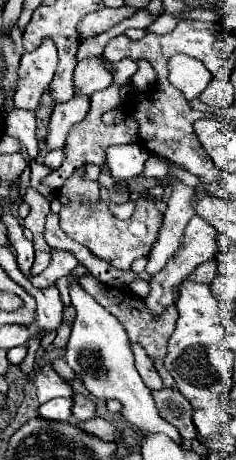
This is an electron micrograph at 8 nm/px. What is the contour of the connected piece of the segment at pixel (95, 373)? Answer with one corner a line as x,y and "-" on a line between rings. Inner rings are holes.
78,276
70,278
70,298
72,298
72,306
76,310
72,334
70,334
70,340
66,346
66,354
64,354
70,368
78,374
78,378
84,382
84,386
94,396
104,398
104,400
108,400
108,398
120,400
122,416
130,424
134,424
138,430
142,430
144,434
164,432
166,436
170,436
174,442
180,444
182,438
180,438
178,430
158,416
158,410
150,396
152,390
146,388
138,370
134,368
134,356
132,356
130,340
126,336
124,326
110,312
106,312
98,302
94,302
94,298
90,298
90,294
86,294
82,290

